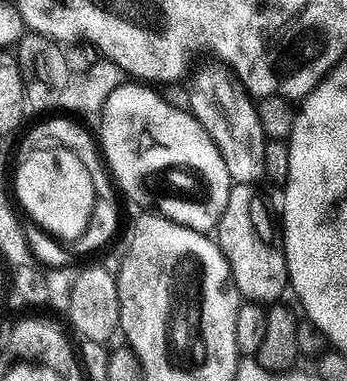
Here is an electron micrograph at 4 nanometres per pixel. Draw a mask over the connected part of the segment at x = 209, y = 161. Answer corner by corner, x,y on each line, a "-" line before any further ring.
126,80
120,88
116,88
116,92
112,92
112,96
108,96
100,117
102,123
96,129
96,138
115,183
126,182
126,178
130,178
130,182
138,186
138,178
142,178
146,170
154,170
154,166
166,166
166,162
190,162
190,166
198,166
198,170
206,174
206,182
210,182
210,202
206,202
206,206
166,202
166,213
162,217
201,234
217,231
220,216
224,216
224,208
228,208
232,181
219,148
212,144
212,136
204,132
190,110
172,108
157,89

